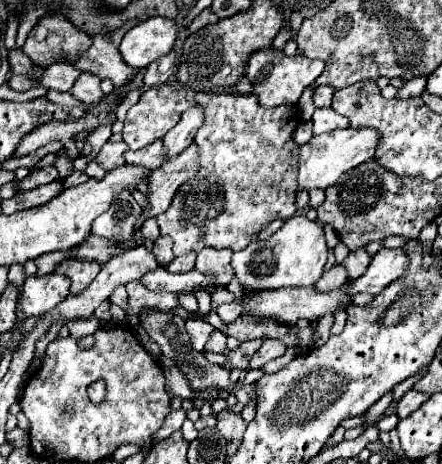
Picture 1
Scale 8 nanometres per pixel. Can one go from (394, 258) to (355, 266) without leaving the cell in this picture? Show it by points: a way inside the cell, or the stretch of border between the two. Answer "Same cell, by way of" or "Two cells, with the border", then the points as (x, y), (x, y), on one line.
Two cells, with the border (349, 281), (363, 275), (363, 273), (367, 270), (369, 263), (371, 262), (372, 256)

